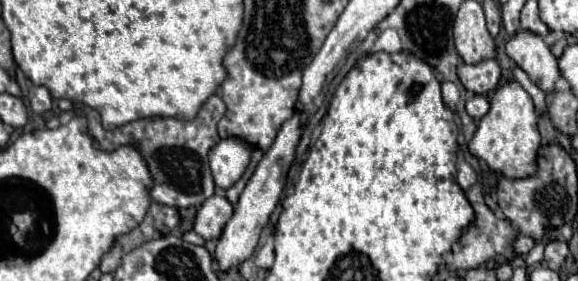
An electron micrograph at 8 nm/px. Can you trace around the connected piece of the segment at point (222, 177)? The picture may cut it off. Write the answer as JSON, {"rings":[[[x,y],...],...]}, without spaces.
{"rings":[[[225,138],[209,152],[209,166],[217,186],[231,188],[249,166],[251,146],[239,138]]]}

